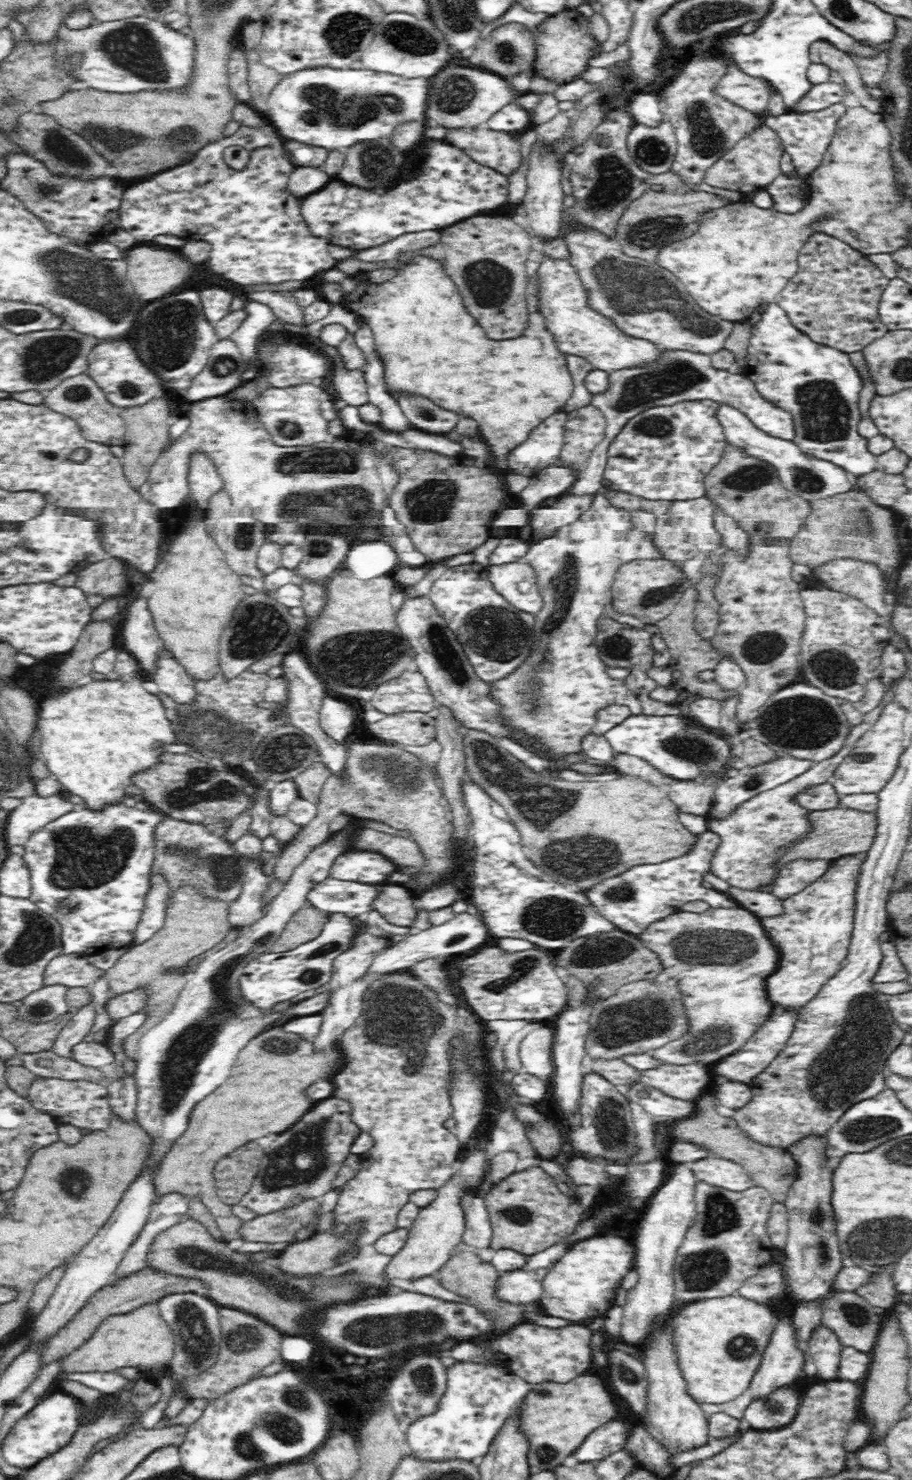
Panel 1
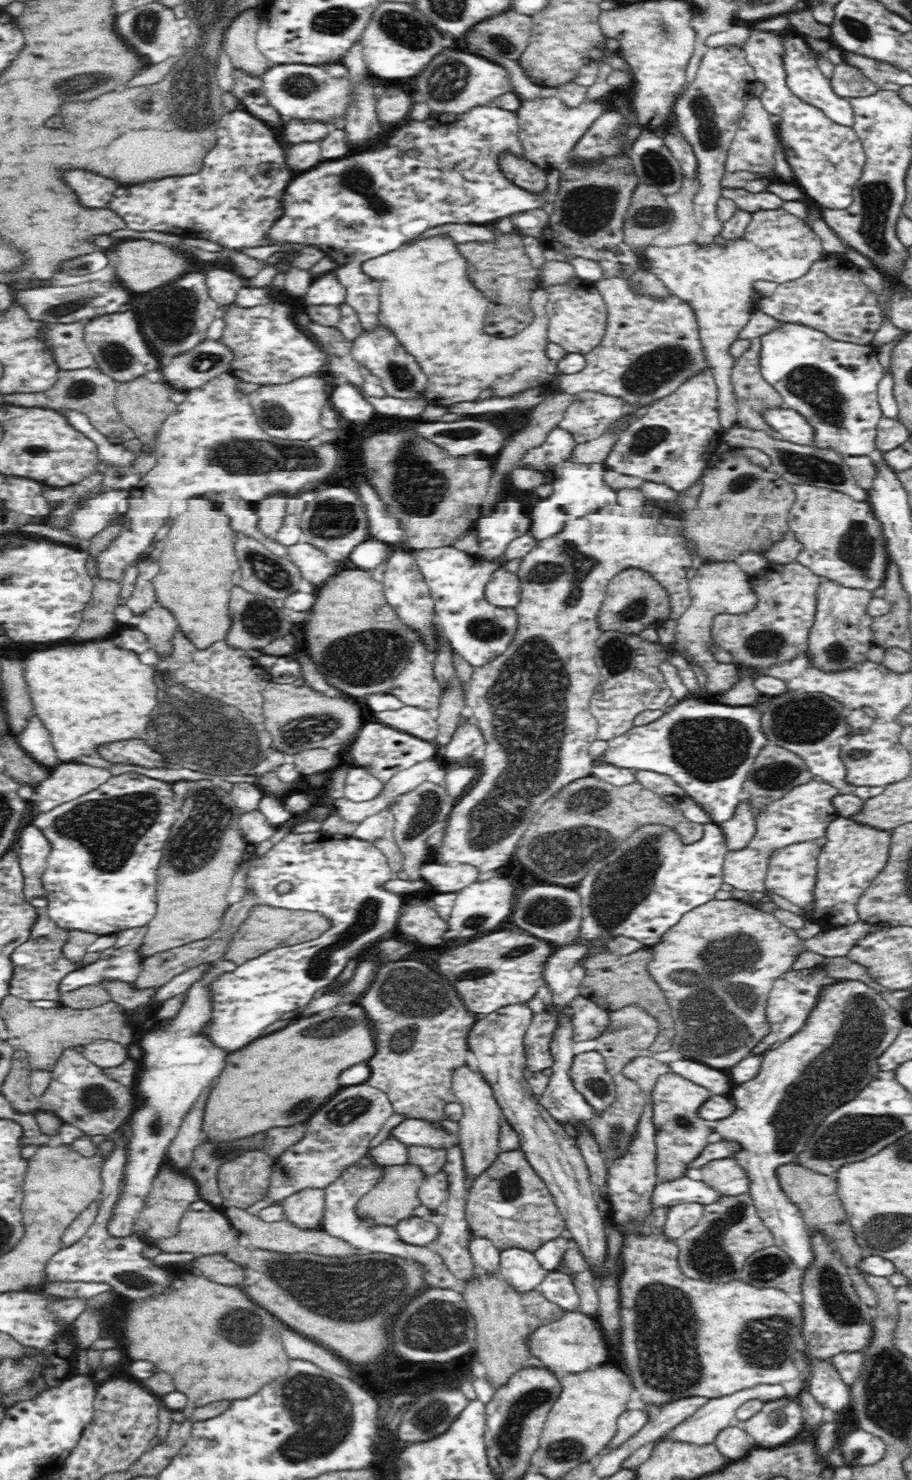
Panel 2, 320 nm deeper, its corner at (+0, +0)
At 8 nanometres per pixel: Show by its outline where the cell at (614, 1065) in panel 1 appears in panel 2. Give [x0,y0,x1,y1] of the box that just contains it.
[623,1055,670,1102]

